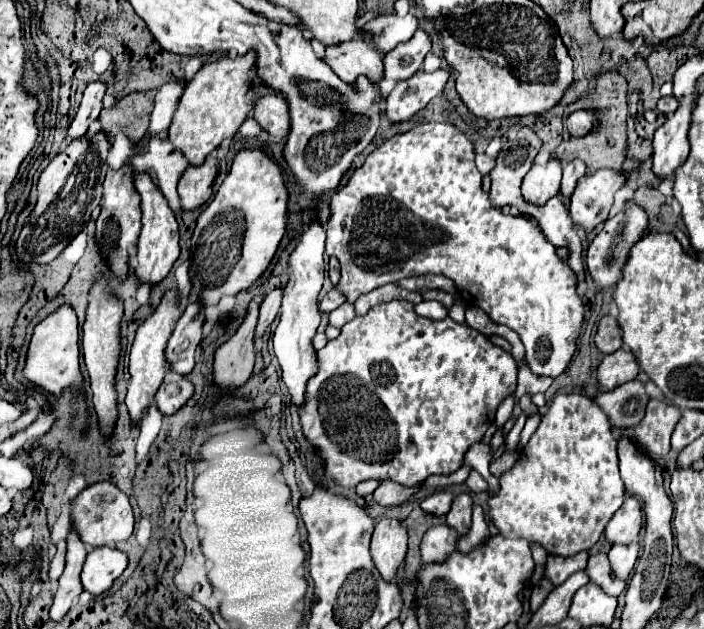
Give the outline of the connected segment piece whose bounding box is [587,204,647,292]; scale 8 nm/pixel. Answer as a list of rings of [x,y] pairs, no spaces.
[[[637,204],[623,208],[621,212],[617,212],[615,216],[611,216],[605,222],[603,230],[595,236],[595,240],[587,248],[587,270],[599,292],[615,286],[623,278],[623,274],[621,274],[623,264],[627,262],[627,256],[629,256],[633,244],[637,244],[641,240],[645,230],[647,230],[647,212]]]

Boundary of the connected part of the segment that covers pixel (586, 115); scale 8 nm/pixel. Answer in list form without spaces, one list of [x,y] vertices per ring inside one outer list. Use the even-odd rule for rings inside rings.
[[[575,110],[567,116],[565,124],[567,124],[567,132],[571,136],[583,138],[599,126],[599,116],[595,114],[595,110]]]

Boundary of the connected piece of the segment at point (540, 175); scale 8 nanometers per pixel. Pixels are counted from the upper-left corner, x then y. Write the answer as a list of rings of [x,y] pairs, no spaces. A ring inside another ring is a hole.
[[[551,158],[545,164],[533,164],[533,168],[527,172],[523,180],[523,196],[531,204],[545,204],[549,198],[559,194],[561,184],[561,162],[557,158]]]

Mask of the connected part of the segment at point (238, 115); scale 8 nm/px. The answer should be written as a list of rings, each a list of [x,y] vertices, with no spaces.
[[[247,52],[245,56],[237,58],[221,56],[217,60],[205,62],[205,66],[187,84],[169,128],[169,142],[175,150],[181,150],[187,156],[189,164],[199,166],[207,158],[207,154],[221,146],[223,140],[233,138],[243,120],[249,116],[253,102],[249,102],[245,96],[253,86],[253,80],[249,76],[249,72],[253,70],[255,52]]]

